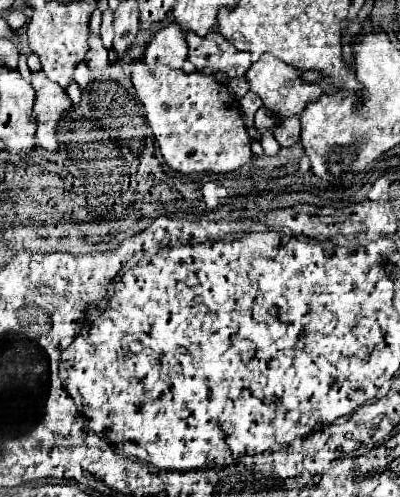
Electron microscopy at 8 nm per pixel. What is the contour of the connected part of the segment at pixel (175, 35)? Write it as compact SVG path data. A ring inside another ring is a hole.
M162 23L162 27L158 27L158 31L144 47L144 61L150 67L164 63L174 69L180 69L186 55L188 51L184 33L176 23Z

